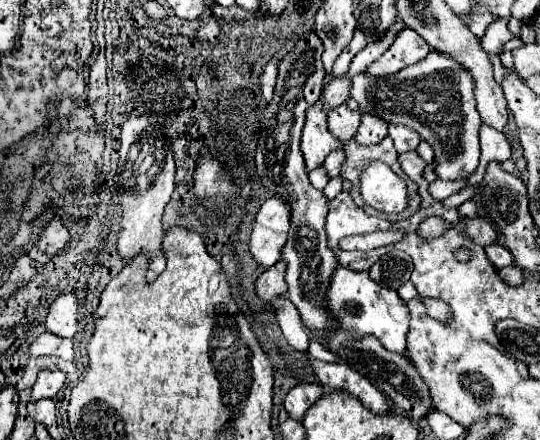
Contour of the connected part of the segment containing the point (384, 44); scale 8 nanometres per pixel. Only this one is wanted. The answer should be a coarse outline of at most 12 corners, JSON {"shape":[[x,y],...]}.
{"shape":[[401,18],[383,34],[381,40],[369,42],[353,58],[347,76],[363,72],[369,62],[391,46],[399,30],[405,28]]}

